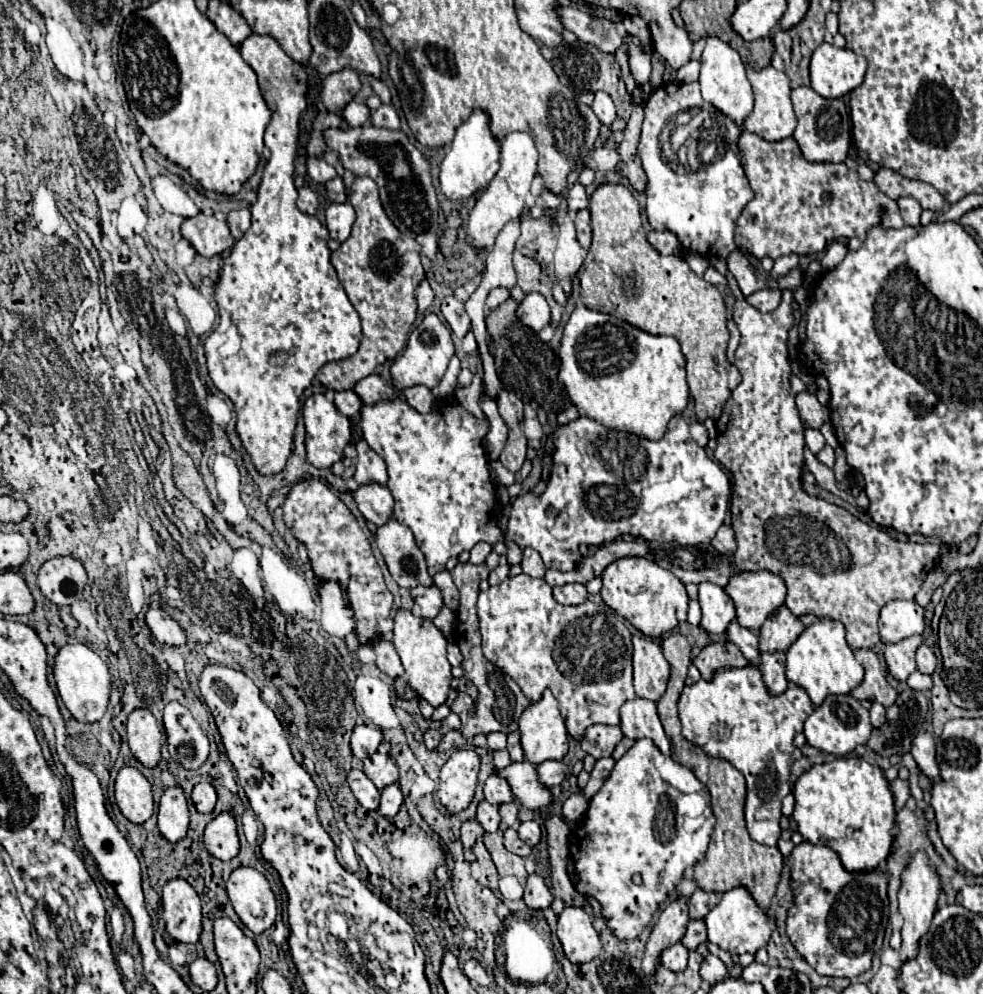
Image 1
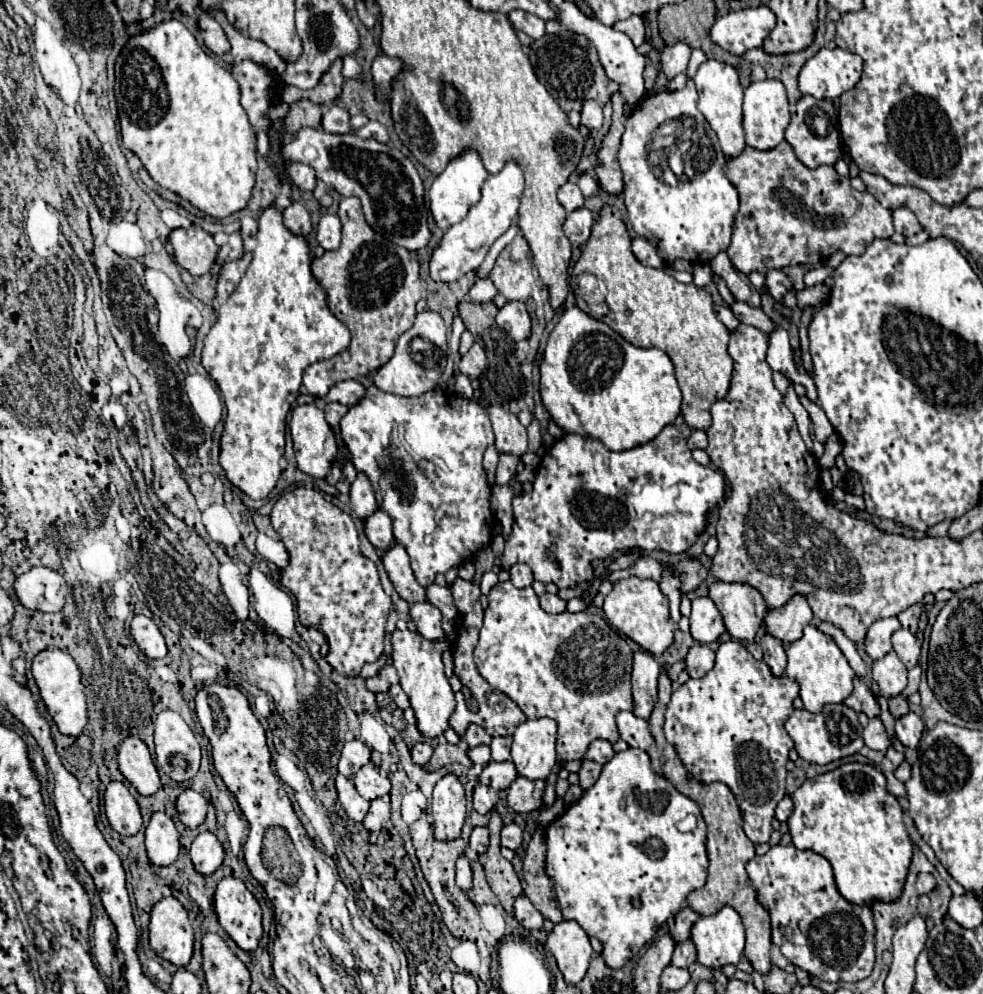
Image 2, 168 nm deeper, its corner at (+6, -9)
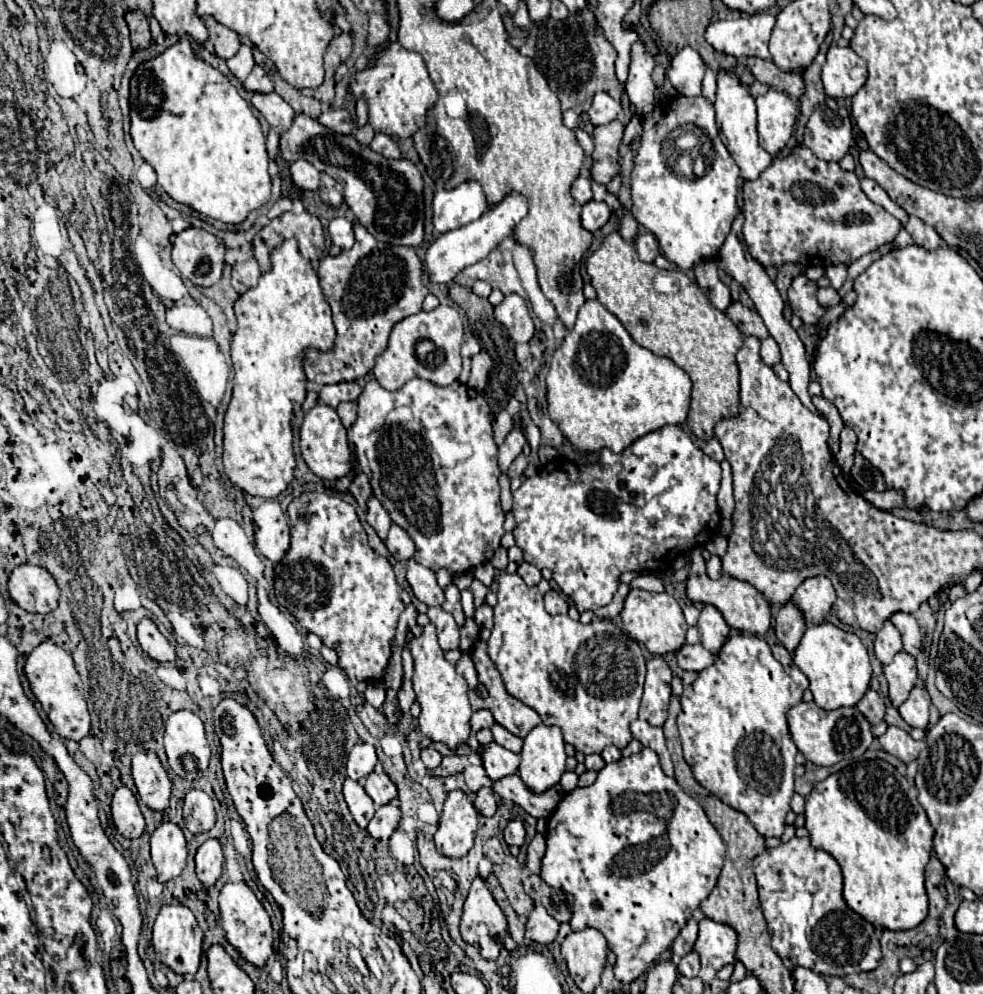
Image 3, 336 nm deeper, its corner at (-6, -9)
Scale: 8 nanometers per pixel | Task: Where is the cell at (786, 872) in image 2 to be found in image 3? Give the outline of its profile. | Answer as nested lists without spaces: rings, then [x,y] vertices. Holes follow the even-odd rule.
[[[792,838],[778,848],[766,848],[754,858],[754,874],[758,880],[760,904],[764,918],[772,932],[772,948],[780,958],[792,960],[796,966],[810,968],[828,976],[850,976],[860,972],[872,972],[880,966],[882,948],[874,924],[856,914],[842,896],[842,870],[838,862],[824,850],[810,846],[808,838]],[[796,892],[812,894],[812,910],[806,926],[806,942],[794,944],[790,924],[778,910],[780,900],[790,900]]]

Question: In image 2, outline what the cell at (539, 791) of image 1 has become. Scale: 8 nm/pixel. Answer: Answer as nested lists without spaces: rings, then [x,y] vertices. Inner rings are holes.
[[[490,760],[480,774],[480,784],[486,784],[494,790],[504,790],[508,788],[508,784],[512,784],[514,778],[516,778],[516,770],[510,760],[504,760],[504,762]]]

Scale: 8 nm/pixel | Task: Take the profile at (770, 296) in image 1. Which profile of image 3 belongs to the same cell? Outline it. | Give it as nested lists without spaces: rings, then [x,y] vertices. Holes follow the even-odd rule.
[[[732,302],[730,308],[724,314],[740,328],[742,334],[752,334],[752,336],[756,336],[760,340],[764,340],[764,338],[770,336],[768,328],[766,328],[766,324],[762,320],[762,316],[756,310],[742,306],[740,302]]]

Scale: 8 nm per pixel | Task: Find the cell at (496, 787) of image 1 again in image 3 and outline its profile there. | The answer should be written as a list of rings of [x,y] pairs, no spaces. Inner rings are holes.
[[[480,788],[476,792],[474,806],[482,816],[494,816],[496,804],[498,804],[498,796],[496,796],[496,792],[492,792],[492,788]]]

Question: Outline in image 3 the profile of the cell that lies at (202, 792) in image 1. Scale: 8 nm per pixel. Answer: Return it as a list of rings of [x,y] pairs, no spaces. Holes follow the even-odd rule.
[[[190,790],[184,798],[184,822],[192,834],[208,832],[216,822],[212,798],[204,790]]]

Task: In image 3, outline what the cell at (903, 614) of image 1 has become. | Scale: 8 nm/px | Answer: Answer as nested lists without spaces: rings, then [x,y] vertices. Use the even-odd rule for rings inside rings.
[[[886,620],[882,630],[874,638],[874,654],[882,664],[888,664],[900,650],[902,650],[900,632],[890,620]]]

